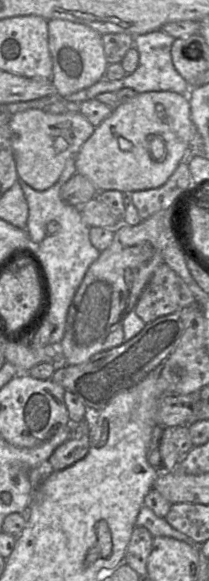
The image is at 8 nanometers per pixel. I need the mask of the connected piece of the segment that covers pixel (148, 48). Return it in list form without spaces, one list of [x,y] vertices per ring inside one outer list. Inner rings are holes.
[[[155,30],[133,37],[133,47],[139,52],[139,64],[133,73],[126,74],[126,76],[124,76],[122,79],[115,81],[108,81],[107,79],[103,78],[90,87],[84,88],[64,97],[64,99],[66,101],[81,103],[85,100],[96,98],[96,96],[100,93],[114,92],[122,88],[131,88],[137,93],[150,91],[171,91],[189,96],[192,88],[189,83],[178,73],[172,62],[171,47],[175,38],[162,30]]]

